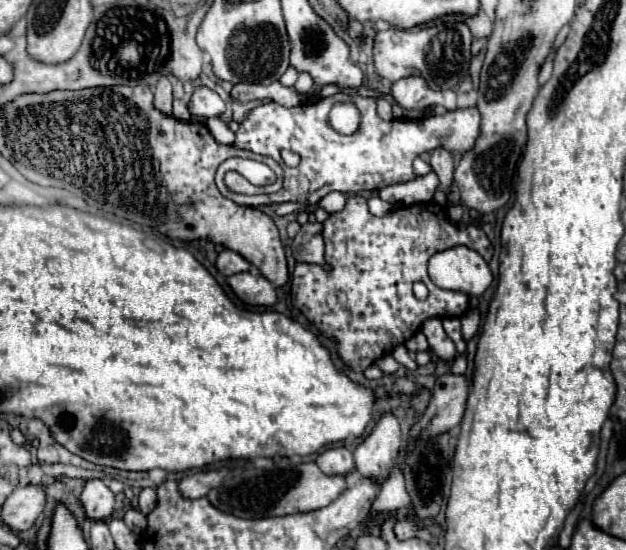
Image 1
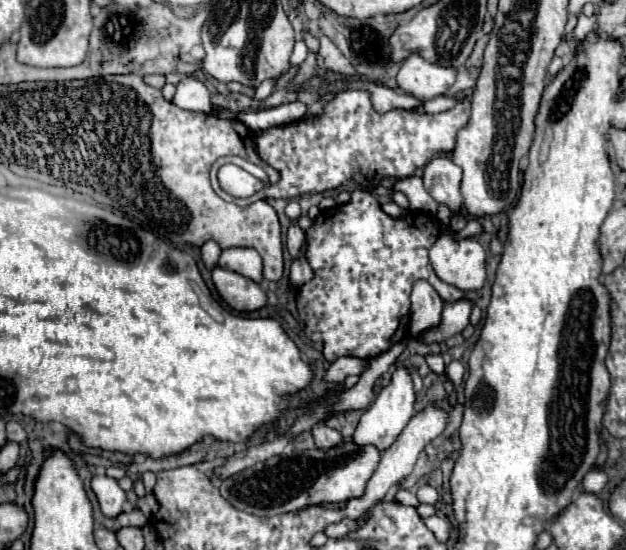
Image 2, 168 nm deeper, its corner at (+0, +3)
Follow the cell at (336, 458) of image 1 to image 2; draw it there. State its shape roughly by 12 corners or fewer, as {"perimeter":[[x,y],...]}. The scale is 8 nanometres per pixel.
{"perimeter":[[314,425],[312,437],[318,449],[332,449],[344,441],[338,431]]}

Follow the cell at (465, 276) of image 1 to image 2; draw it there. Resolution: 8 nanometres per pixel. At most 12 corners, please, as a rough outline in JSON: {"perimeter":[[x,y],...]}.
{"perimeter":[[450,227],[430,249],[436,275],[462,291],[482,289],[486,251]]}

